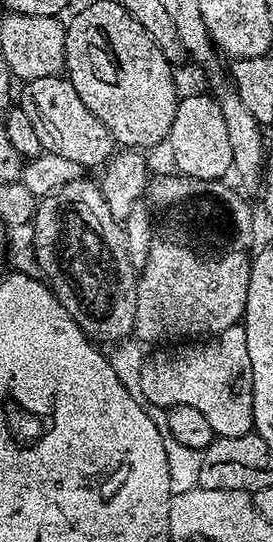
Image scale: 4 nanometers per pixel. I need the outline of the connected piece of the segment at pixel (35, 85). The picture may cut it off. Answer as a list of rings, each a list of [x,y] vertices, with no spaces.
[[[59,74],[48,78],[27,80],[21,85],[22,93],[17,93],[17,107],[28,114],[36,135],[40,138],[43,152],[60,154],[60,158],[69,158],[72,162],[80,162],[84,170],[101,169],[106,161],[114,155],[116,145],[108,126],[84,106],[80,94],[76,94],[76,86],[65,75]]]

